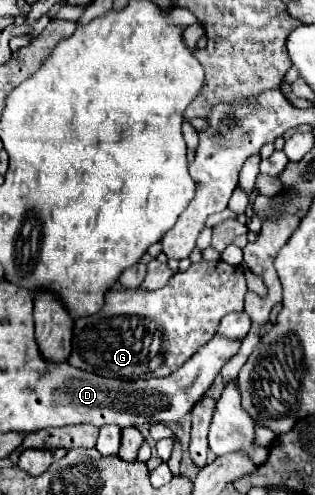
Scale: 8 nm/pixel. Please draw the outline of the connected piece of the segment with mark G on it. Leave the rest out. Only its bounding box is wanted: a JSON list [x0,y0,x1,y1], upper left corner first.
[69,259,247,381]

